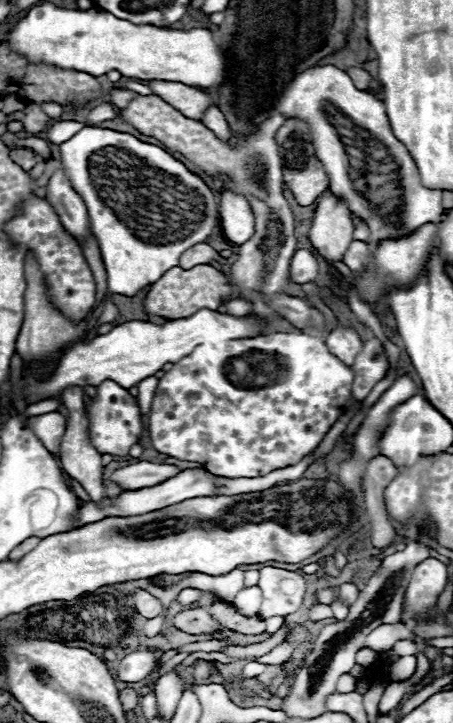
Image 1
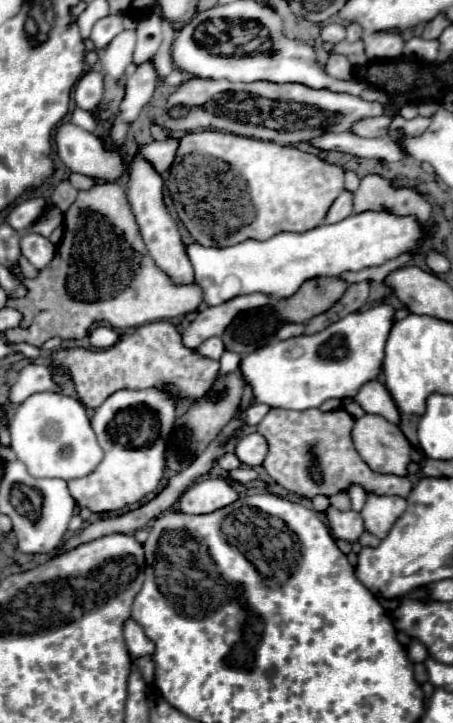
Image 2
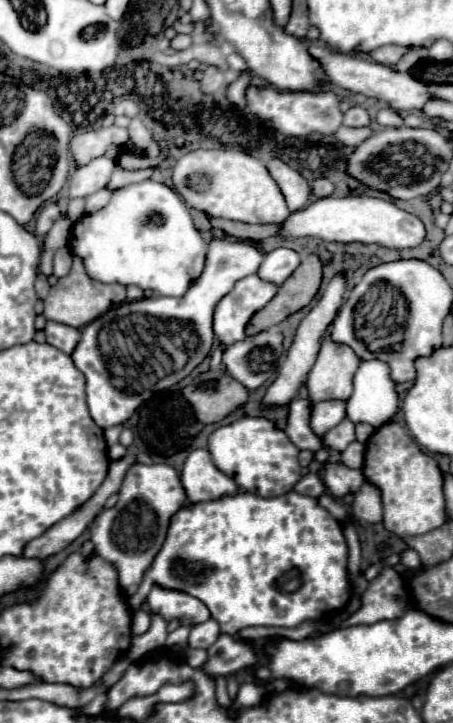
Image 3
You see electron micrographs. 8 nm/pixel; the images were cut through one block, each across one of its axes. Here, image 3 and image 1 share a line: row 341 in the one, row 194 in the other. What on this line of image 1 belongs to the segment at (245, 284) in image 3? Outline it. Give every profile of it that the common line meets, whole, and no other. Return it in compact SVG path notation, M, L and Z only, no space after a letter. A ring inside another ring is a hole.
M232 190L220 192L220 224L224 236L234 244L244 244L254 236L254 216L248 200Z

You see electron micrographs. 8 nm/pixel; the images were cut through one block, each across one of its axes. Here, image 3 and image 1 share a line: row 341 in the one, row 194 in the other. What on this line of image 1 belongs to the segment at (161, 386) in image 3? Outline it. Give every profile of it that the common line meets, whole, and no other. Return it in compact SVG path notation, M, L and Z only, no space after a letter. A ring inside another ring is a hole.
M86 126L70 140L62 142L58 150L66 176L86 202L90 228L102 250L102 260L108 274L108 290L114 294L134 296L142 288L154 284L170 268L178 266L178 258L184 250L208 240L212 230L218 226L218 208L212 190L180 160L154 144L146 144L126 132ZM108 146L114 148L114 154L104 152Z

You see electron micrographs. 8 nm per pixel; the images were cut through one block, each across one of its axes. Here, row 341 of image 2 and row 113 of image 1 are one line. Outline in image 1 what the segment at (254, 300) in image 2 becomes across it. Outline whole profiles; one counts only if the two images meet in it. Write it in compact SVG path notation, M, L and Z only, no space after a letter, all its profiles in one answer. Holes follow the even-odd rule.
M148 80L148 86L154 90L156 96L166 100L170 106L178 108L186 118L202 120L204 112L214 106L210 94L186 86L182 82L166 82L166 80Z

